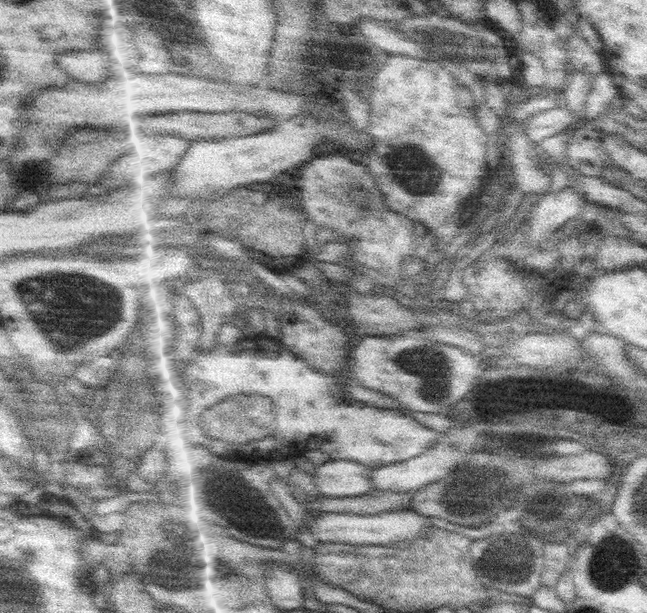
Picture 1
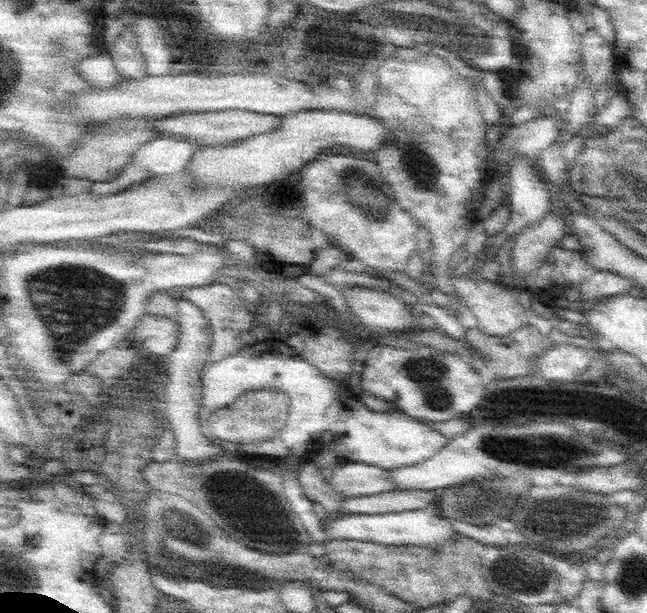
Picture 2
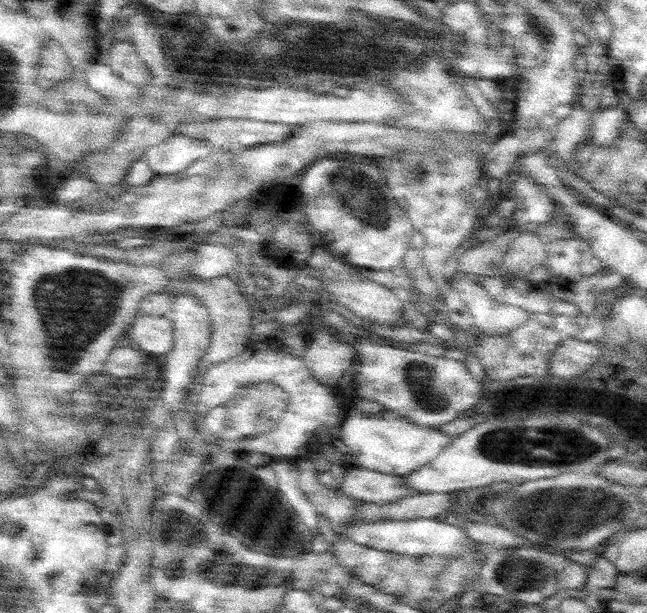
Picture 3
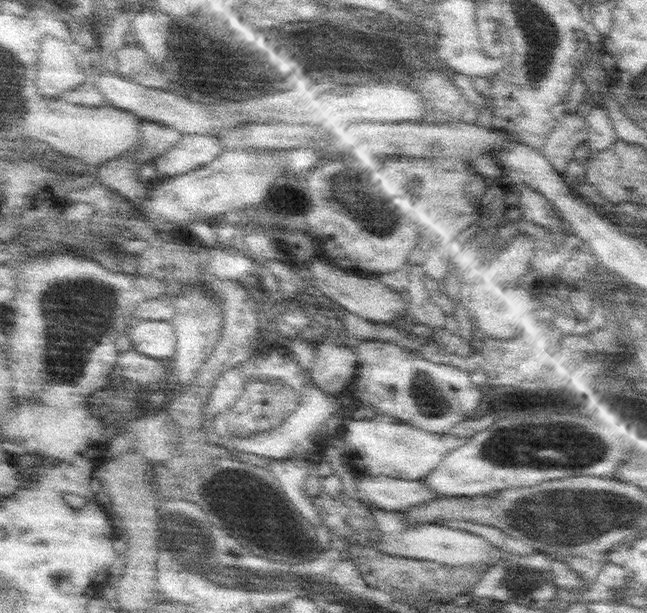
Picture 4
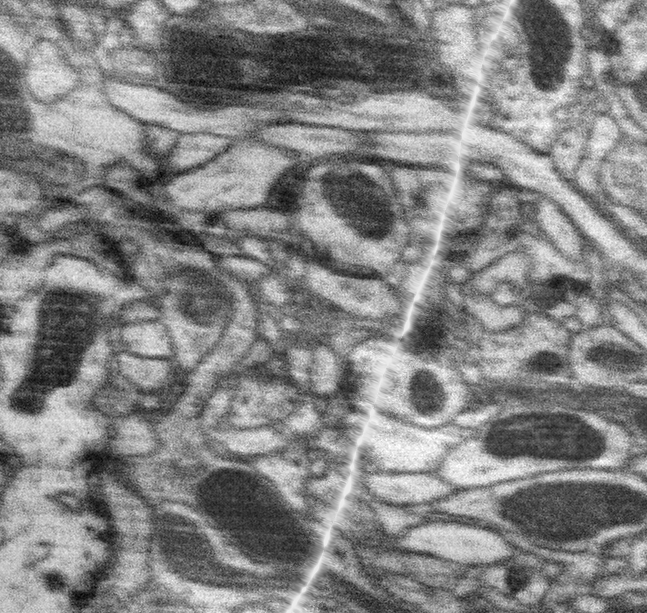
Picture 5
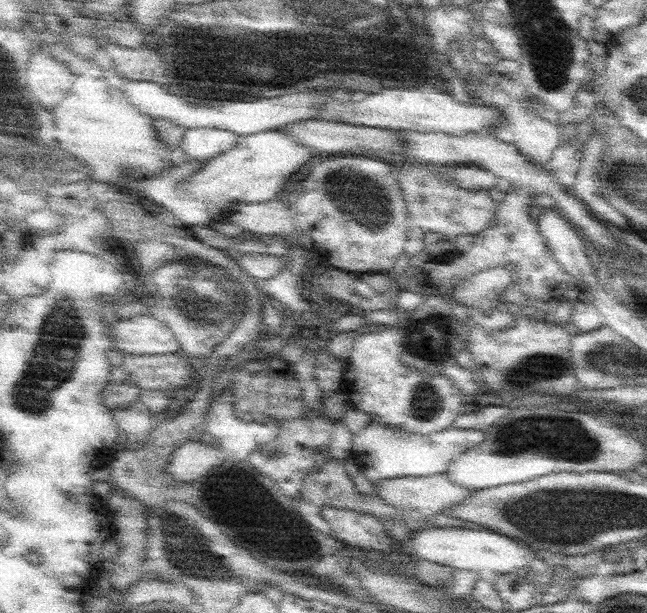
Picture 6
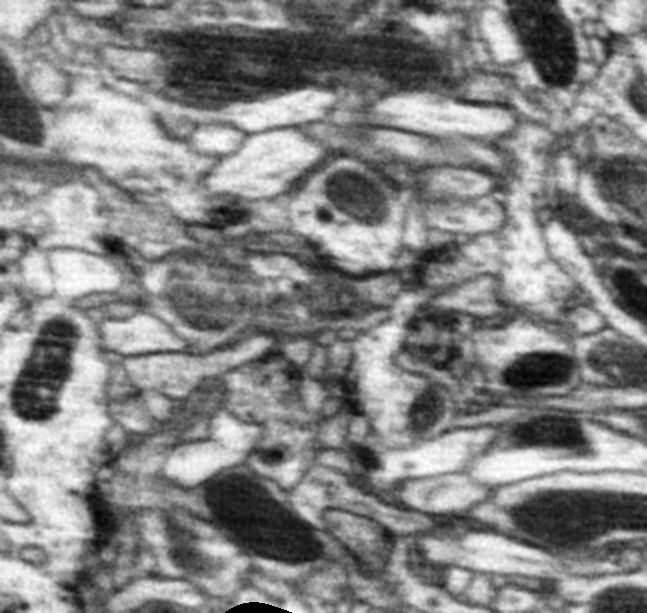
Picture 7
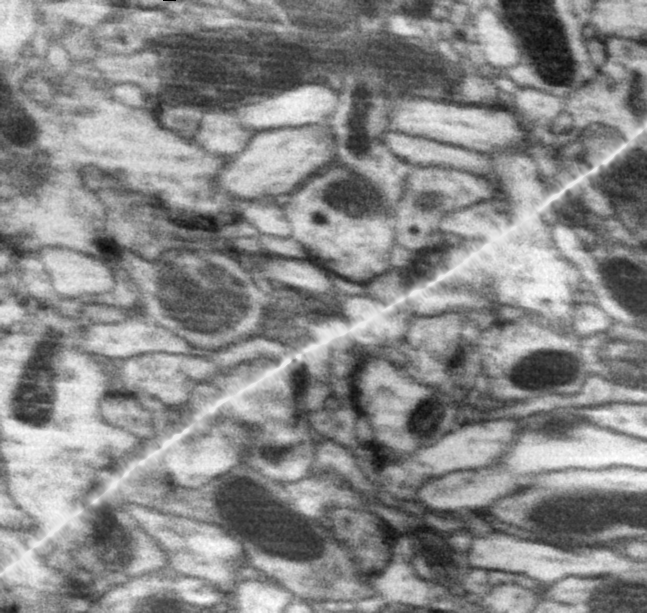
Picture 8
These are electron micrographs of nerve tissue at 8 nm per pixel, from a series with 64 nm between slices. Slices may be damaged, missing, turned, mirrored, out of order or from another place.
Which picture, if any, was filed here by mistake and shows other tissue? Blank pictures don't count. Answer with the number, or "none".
none

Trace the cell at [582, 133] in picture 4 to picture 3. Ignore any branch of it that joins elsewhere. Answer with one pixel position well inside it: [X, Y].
[577, 128]

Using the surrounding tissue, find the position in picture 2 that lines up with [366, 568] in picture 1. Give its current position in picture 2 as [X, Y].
[370, 565]

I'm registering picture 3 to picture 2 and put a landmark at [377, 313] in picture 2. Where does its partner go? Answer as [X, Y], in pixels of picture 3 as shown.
[373, 312]

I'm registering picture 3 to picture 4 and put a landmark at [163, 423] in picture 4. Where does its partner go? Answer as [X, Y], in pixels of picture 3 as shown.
[159, 419]

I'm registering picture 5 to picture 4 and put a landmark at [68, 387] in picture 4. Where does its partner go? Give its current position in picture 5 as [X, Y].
[62, 387]

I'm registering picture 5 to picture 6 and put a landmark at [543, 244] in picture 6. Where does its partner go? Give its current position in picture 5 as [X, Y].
[545, 240]

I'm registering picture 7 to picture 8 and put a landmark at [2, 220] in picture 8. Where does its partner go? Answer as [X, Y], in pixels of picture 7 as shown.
[6, 217]

